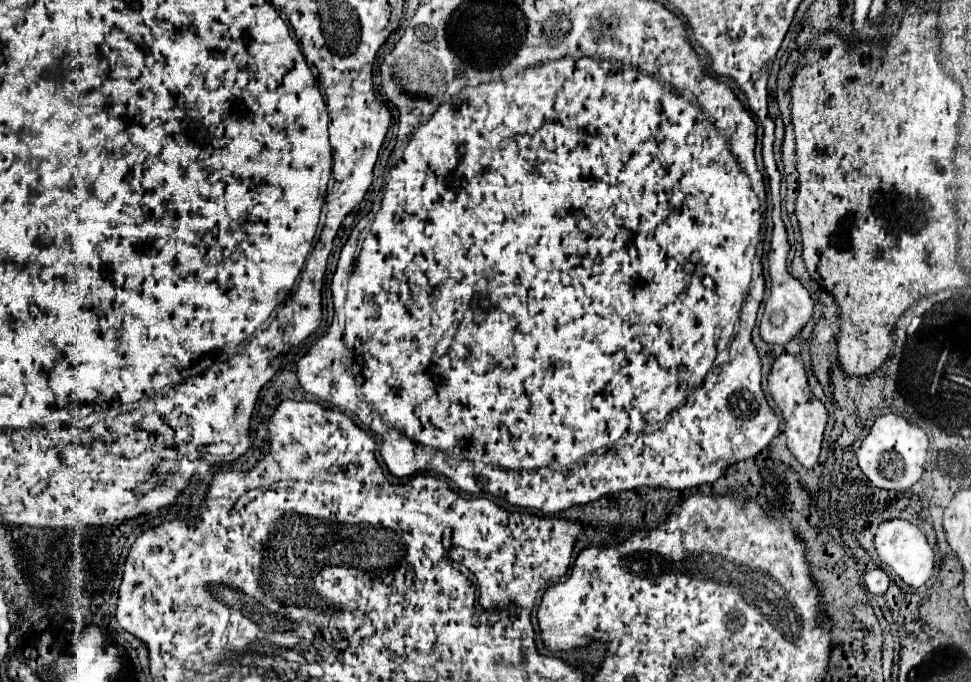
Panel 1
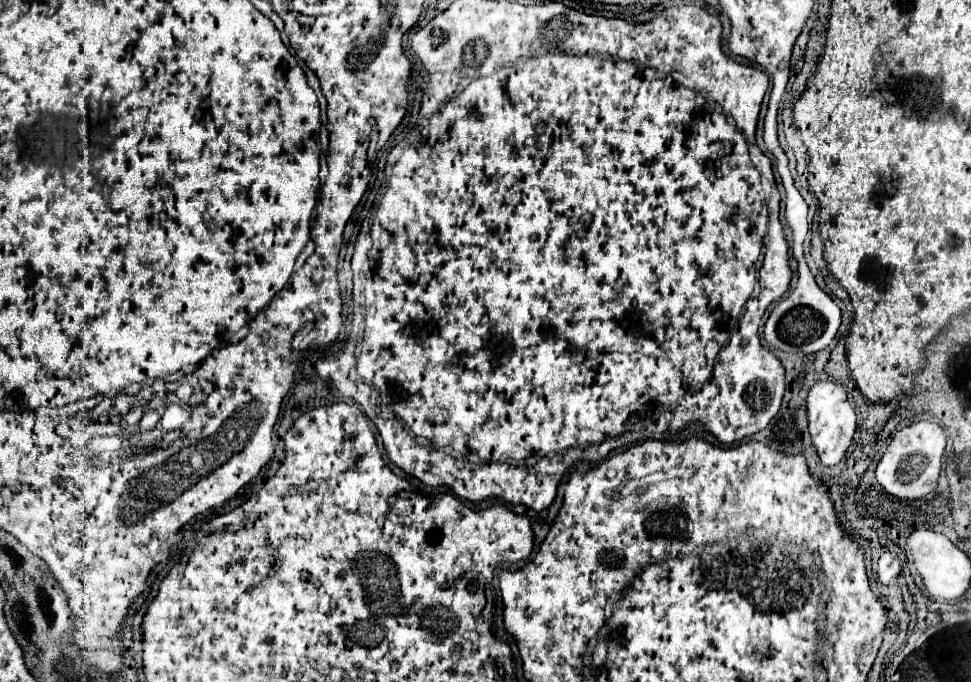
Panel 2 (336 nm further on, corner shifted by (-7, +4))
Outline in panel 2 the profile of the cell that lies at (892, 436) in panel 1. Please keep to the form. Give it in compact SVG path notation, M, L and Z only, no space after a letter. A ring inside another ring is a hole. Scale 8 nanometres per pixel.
M920 420L902 428L894 434L882 460L876 466L876 480L884 490L896 498L916 500L930 494L938 484L938 474L942 466L942 452L946 446L946 434L936 422Z

